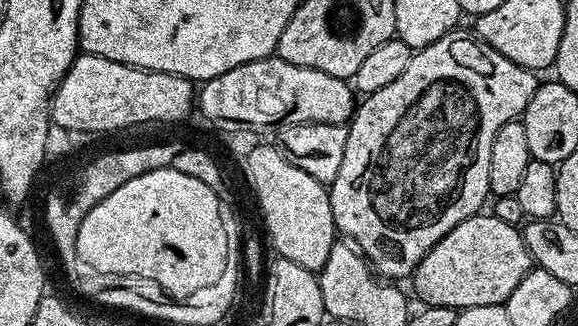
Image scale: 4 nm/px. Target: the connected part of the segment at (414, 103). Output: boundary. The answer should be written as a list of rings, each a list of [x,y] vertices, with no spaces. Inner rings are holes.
[[[462,29],[449,31],[439,41],[414,50],[407,69],[379,93],[366,95],[348,124],[347,149],[339,177],[328,188],[333,226],[364,255],[382,280],[408,280],[417,266],[455,225],[482,210],[490,198],[489,170],[495,133],[507,121],[524,116],[539,79],[534,72],[515,65],[489,43]]]

